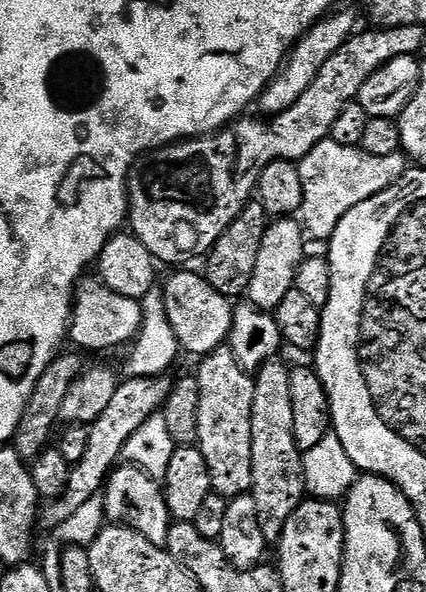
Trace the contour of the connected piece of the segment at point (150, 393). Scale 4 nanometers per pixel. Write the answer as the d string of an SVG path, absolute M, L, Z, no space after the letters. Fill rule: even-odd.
M130 378L116 388L108 408L89 427L88 448L84 451L84 460L70 466L70 478L59 497L47 501L40 510L40 526L51 532L68 520L77 508L103 493L111 470L119 465L122 449L128 440L149 418L155 417L166 405L170 395L171 379L166 378Z

